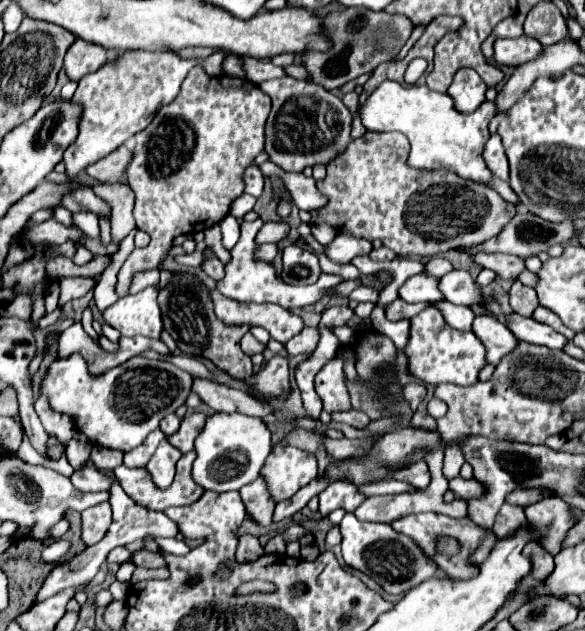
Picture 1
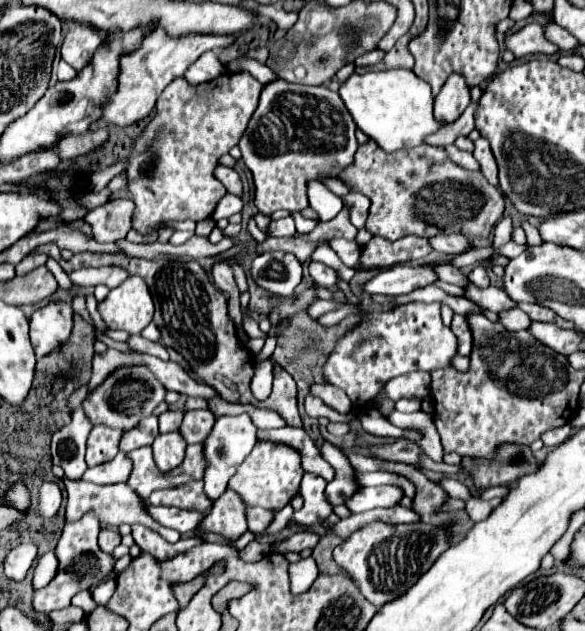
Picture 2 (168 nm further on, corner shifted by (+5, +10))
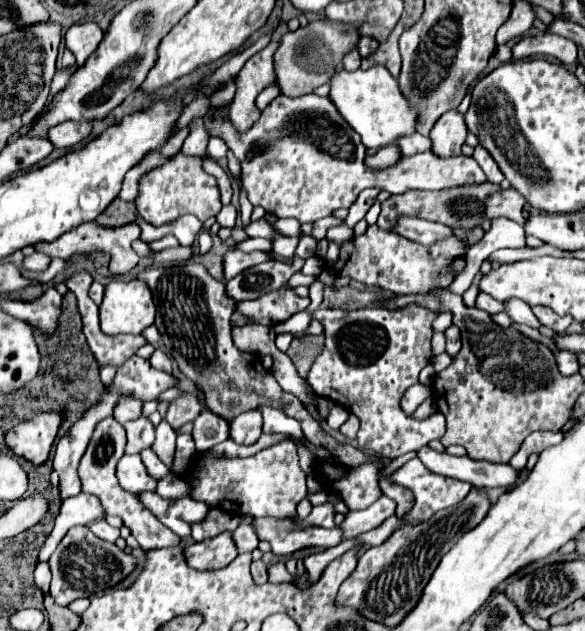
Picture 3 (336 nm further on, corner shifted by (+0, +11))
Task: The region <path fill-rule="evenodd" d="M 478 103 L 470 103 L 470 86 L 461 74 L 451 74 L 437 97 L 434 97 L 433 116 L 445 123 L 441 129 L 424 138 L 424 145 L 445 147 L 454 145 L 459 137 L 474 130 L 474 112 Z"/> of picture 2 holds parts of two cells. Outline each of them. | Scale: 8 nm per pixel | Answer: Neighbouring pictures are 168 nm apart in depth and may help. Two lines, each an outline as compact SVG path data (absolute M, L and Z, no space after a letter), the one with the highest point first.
M451 74L437 97L434 97L433 116L443 123L455 122L470 106L470 86L461 74Z
M470 103L455 122L445 123L441 129L424 138L424 145L445 147L454 145L459 137L467 136L474 130L474 112L478 103Z

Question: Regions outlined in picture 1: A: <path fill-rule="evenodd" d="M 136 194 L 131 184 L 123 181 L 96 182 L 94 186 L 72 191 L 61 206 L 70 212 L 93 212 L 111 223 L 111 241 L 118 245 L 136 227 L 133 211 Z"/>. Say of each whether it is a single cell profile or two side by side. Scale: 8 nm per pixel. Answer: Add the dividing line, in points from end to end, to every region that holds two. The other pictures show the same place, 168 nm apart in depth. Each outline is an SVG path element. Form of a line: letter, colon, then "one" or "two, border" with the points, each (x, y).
A: two, border (87, 188), (89, 187), (110, 205), (111, 211), (108, 220)

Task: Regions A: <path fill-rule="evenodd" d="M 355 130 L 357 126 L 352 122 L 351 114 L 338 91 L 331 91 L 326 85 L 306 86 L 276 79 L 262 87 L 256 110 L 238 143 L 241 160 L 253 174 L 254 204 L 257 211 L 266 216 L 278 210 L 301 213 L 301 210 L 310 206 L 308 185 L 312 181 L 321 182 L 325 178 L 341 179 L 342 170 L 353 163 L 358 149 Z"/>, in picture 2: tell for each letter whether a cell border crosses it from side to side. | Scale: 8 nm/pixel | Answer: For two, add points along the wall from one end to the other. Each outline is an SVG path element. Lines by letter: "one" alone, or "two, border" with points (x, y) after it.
A: one

